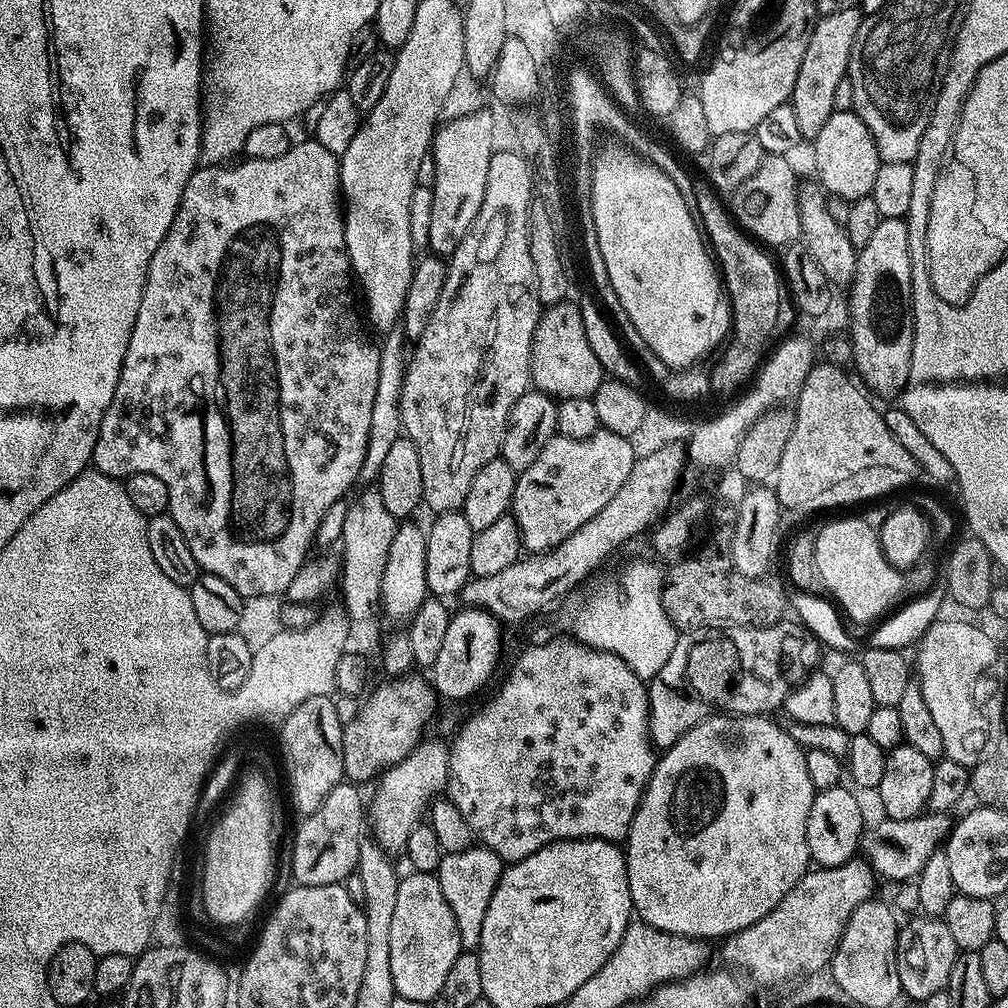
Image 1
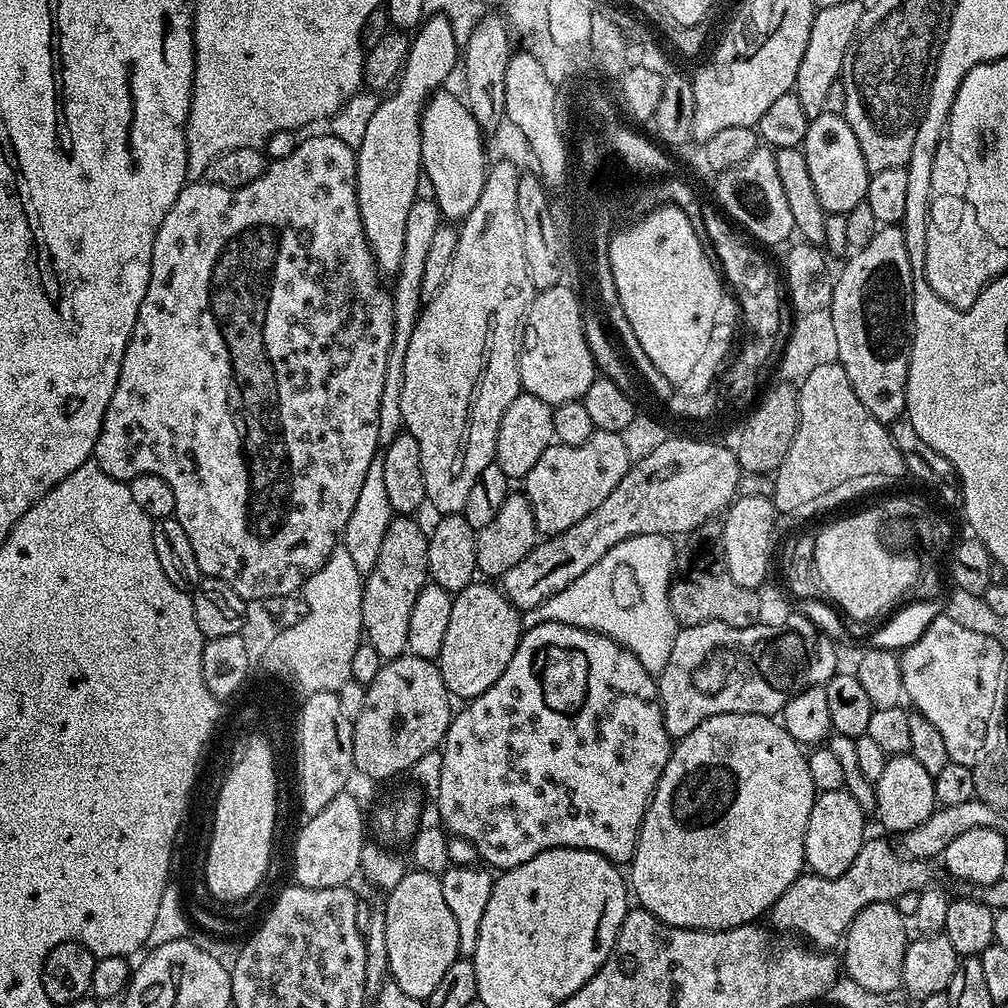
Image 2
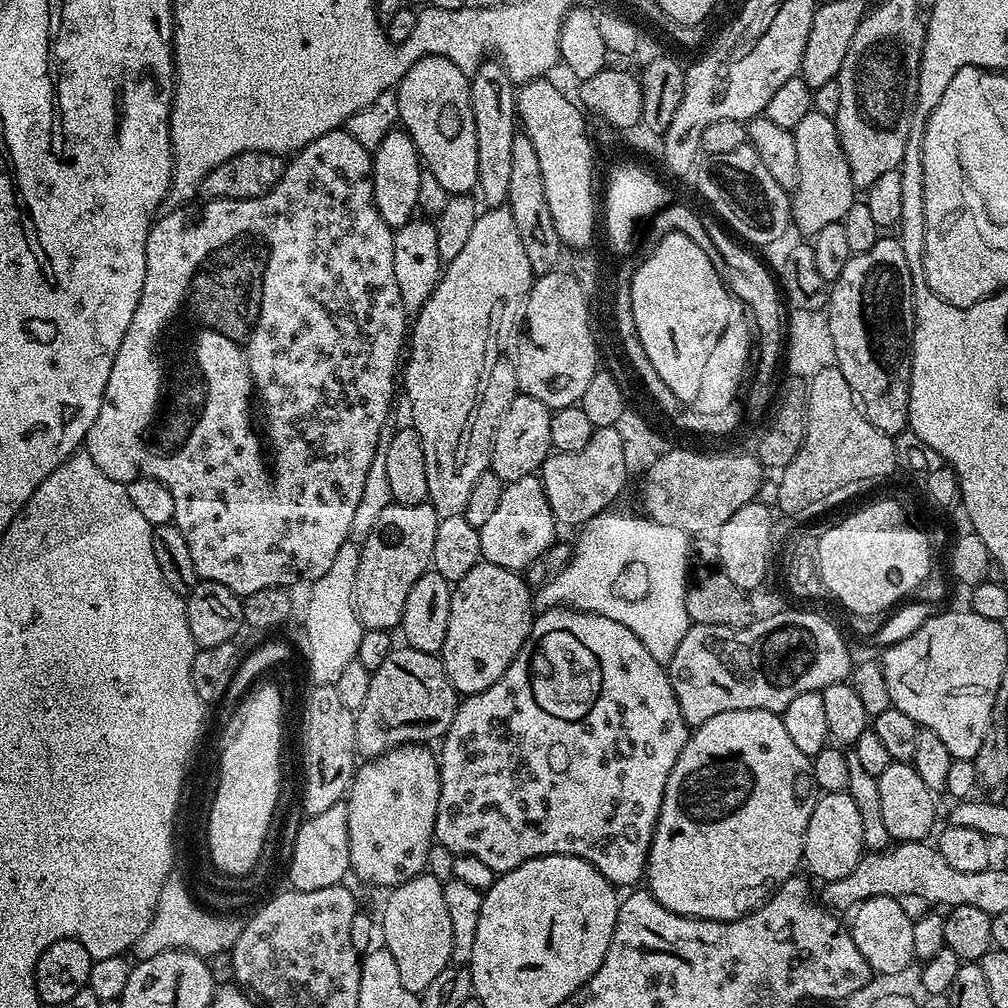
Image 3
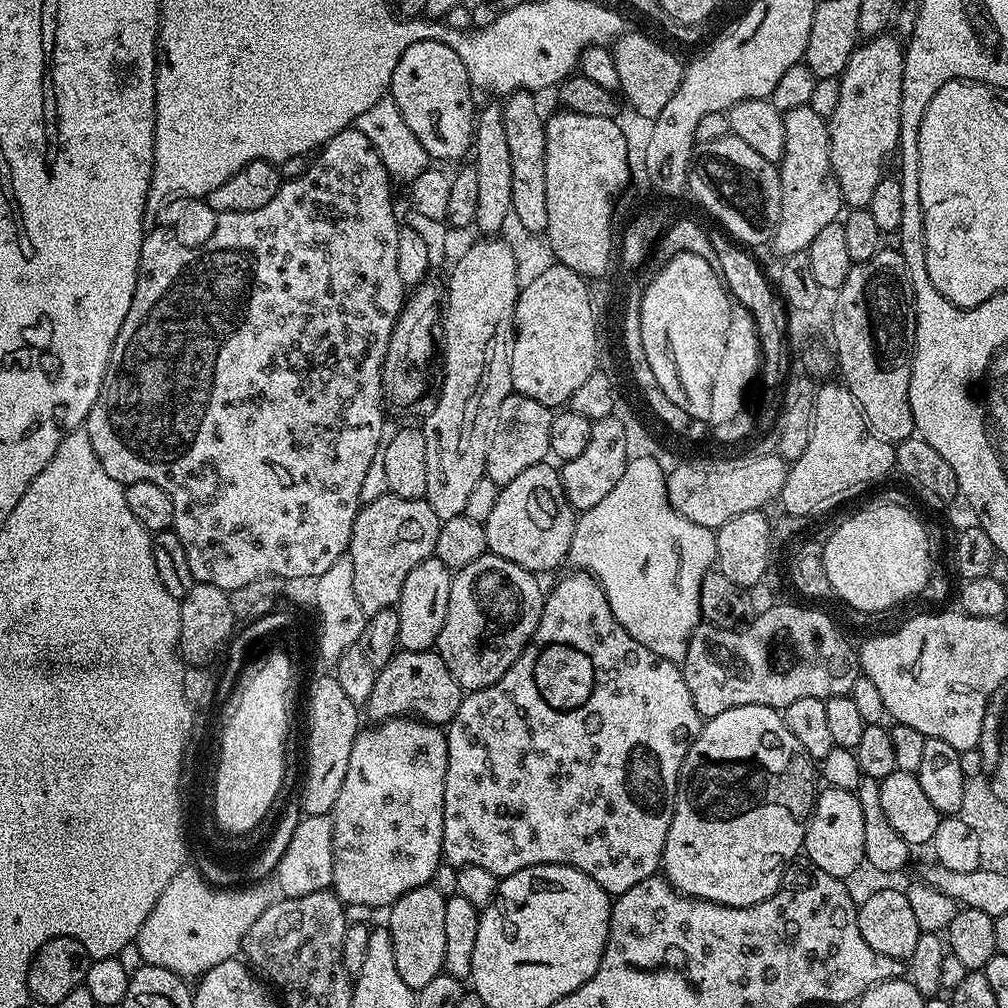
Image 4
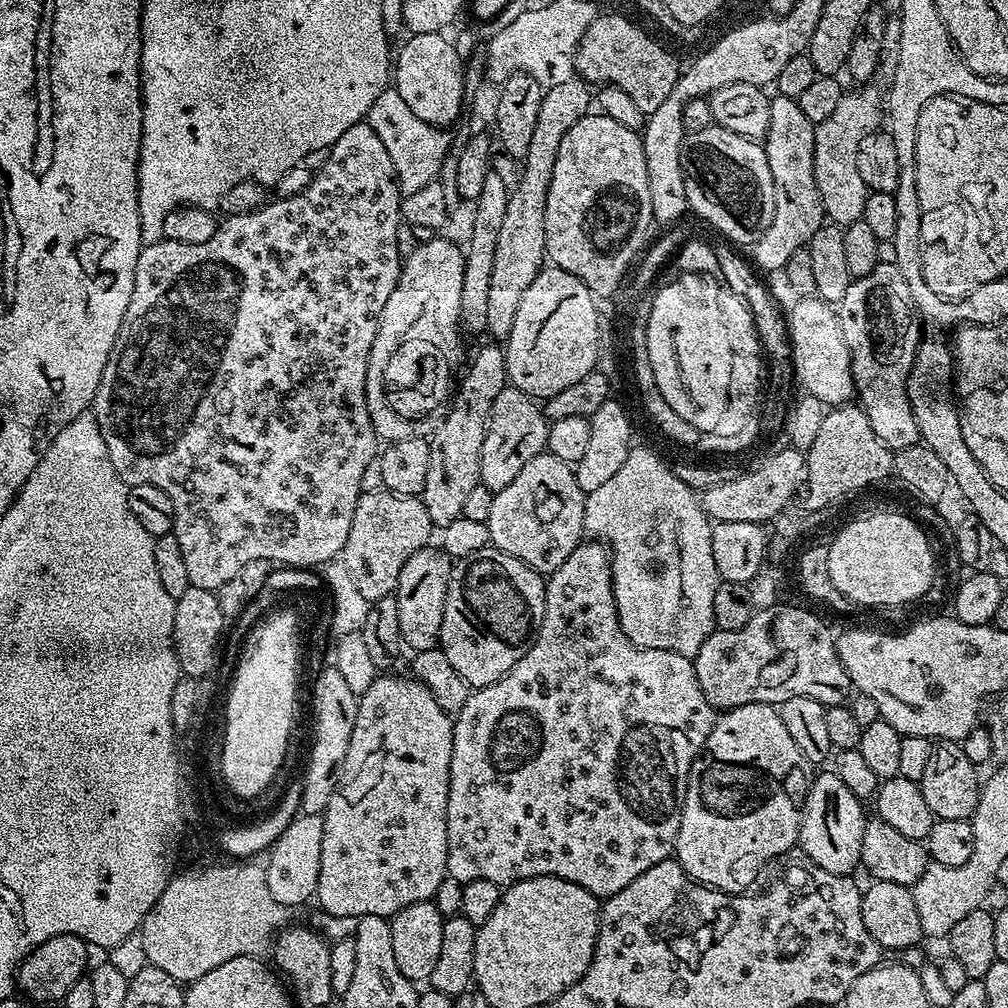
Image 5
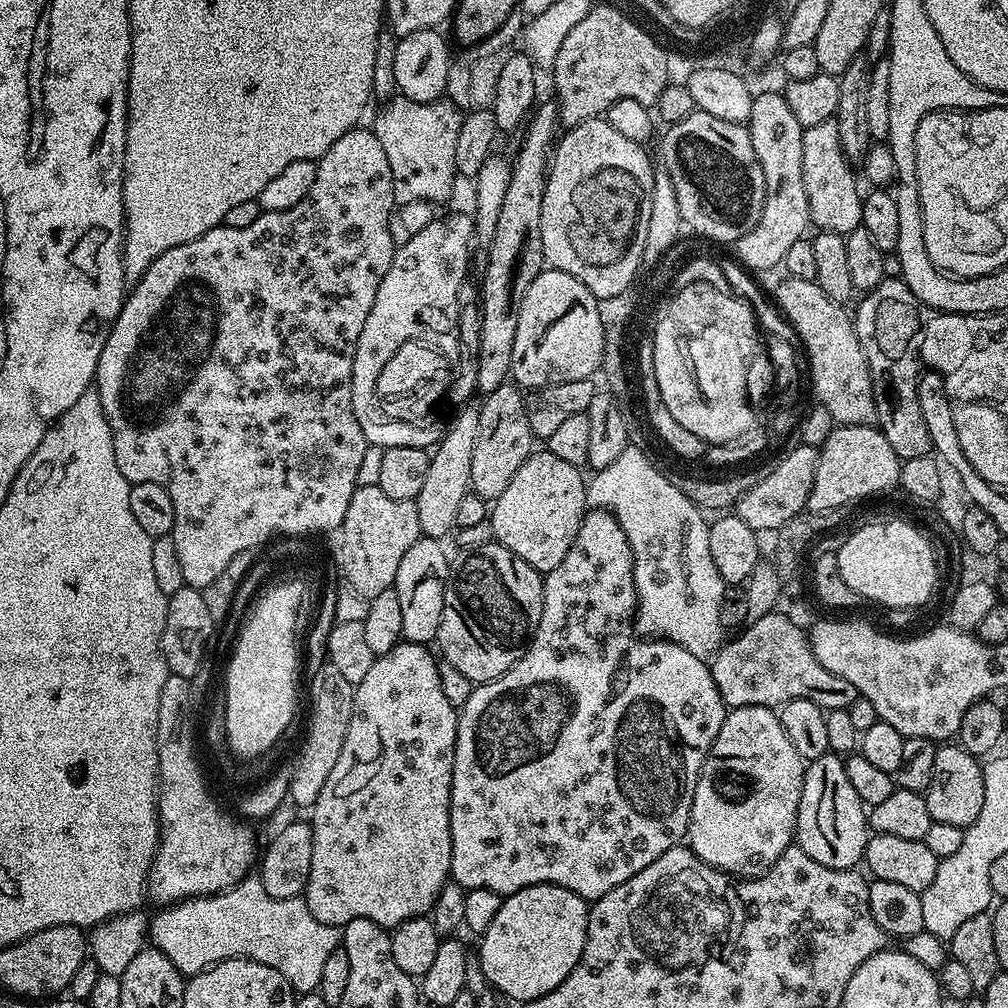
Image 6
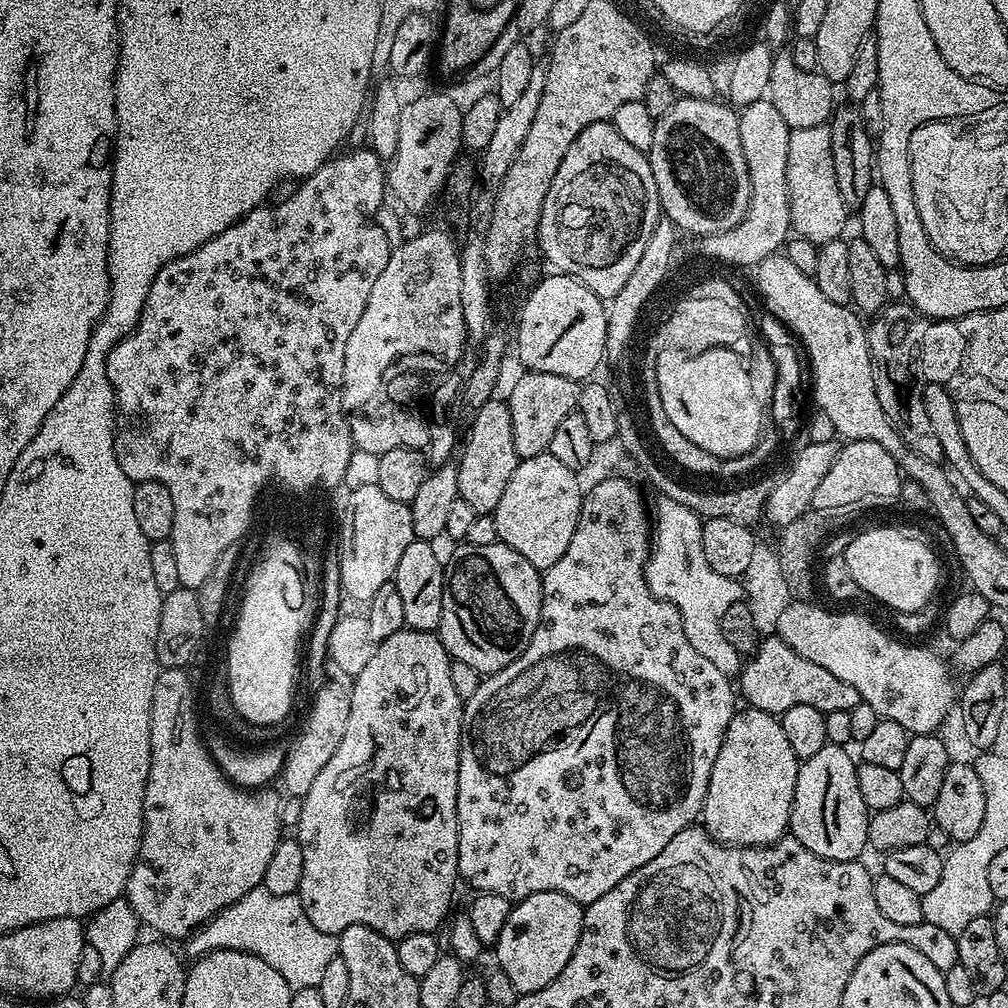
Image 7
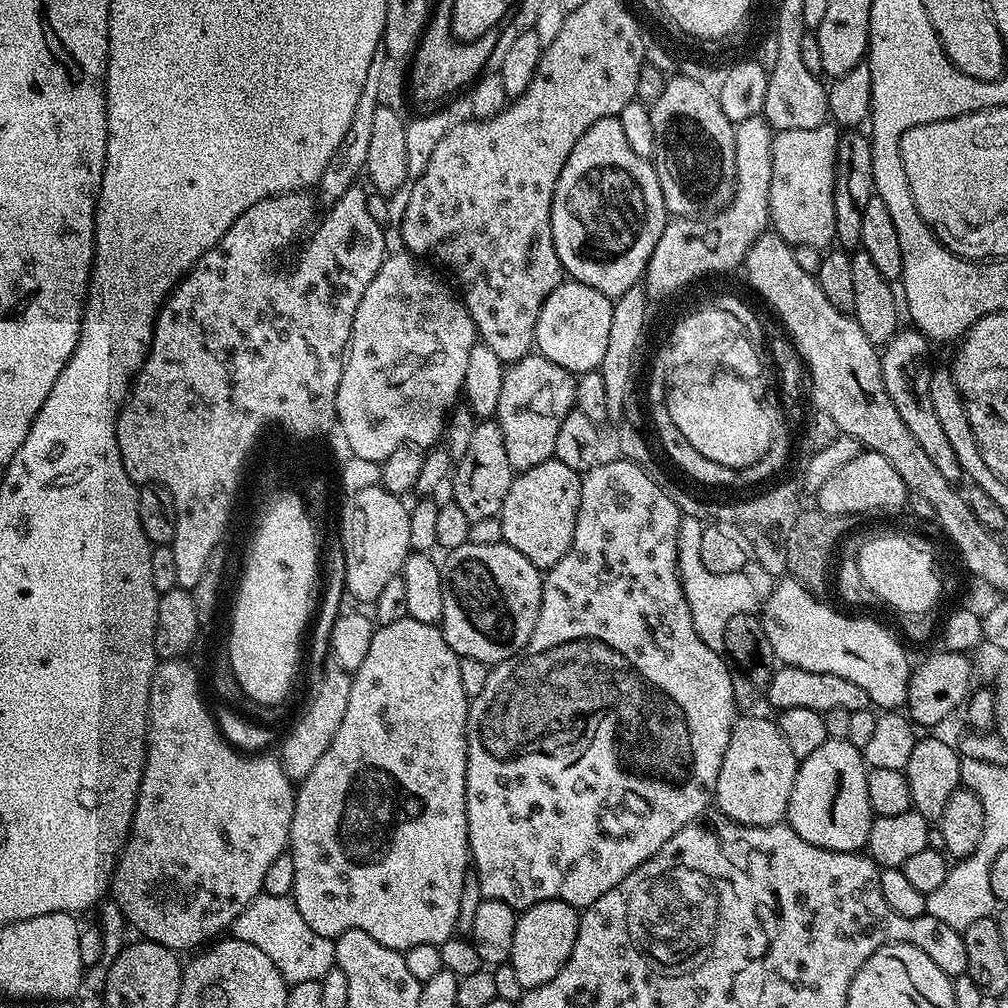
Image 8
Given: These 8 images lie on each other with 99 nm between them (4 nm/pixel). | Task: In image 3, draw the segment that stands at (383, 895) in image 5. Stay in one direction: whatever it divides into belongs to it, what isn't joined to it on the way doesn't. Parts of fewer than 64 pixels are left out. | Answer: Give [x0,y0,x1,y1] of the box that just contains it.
[346,744,440,890]

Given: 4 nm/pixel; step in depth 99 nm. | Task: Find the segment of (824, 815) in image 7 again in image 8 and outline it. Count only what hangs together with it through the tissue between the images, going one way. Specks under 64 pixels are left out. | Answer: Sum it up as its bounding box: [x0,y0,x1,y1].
[786,740,874,852]

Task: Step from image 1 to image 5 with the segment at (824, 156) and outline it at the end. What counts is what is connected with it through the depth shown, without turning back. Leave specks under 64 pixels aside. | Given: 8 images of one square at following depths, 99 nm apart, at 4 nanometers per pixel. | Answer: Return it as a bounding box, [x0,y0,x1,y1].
[751,94,826,273]

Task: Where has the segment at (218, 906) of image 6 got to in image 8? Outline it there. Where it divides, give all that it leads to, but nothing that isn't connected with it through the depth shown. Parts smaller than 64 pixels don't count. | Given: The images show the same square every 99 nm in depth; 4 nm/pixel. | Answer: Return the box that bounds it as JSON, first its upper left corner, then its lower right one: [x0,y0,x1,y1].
[230,896,336,985]

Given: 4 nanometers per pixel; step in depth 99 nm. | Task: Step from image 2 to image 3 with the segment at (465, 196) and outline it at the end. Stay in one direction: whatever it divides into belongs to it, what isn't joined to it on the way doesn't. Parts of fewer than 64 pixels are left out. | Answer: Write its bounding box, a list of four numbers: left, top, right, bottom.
[394,54,478,194]

